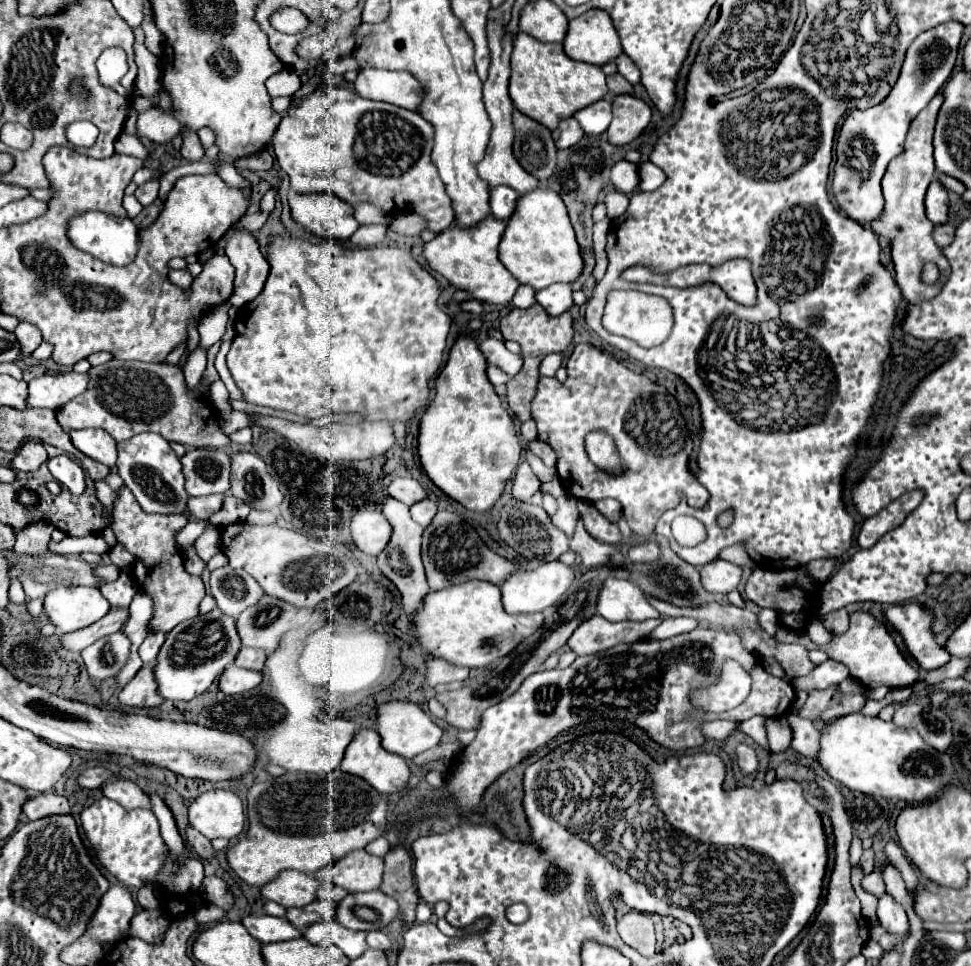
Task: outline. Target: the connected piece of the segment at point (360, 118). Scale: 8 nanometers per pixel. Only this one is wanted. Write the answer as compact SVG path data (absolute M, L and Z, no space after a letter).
M320 86L285 111L271 145L281 169L289 175L291 187L297 193L333 191L351 205L371 201L387 213L409 209L429 221L429 231L441 233L453 223L453 209L437 167L431 161L433 133L433 127L415 111L363 99L342 86Z

